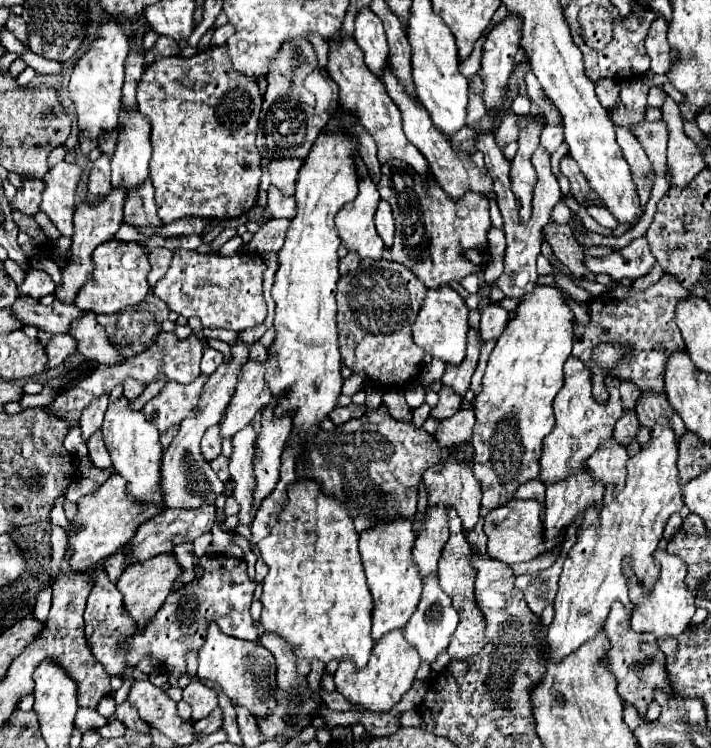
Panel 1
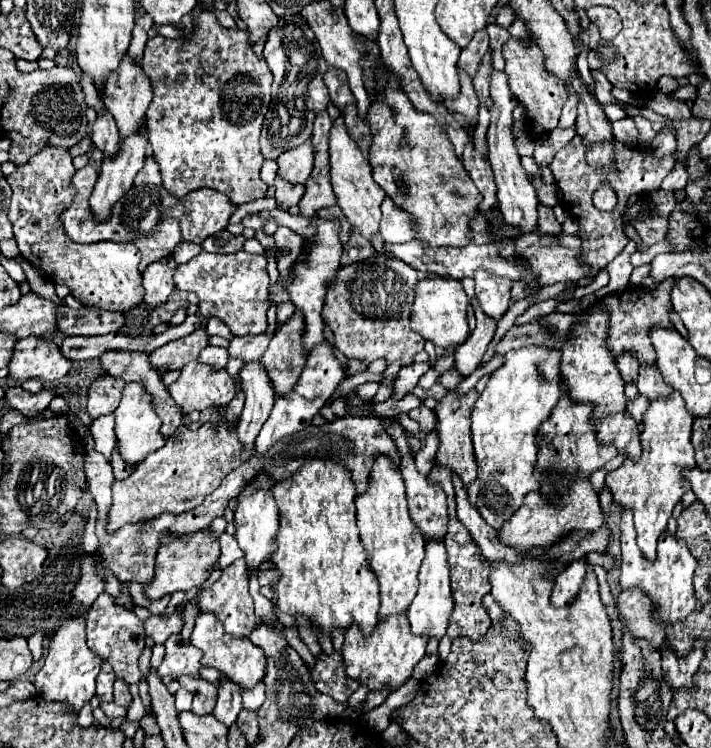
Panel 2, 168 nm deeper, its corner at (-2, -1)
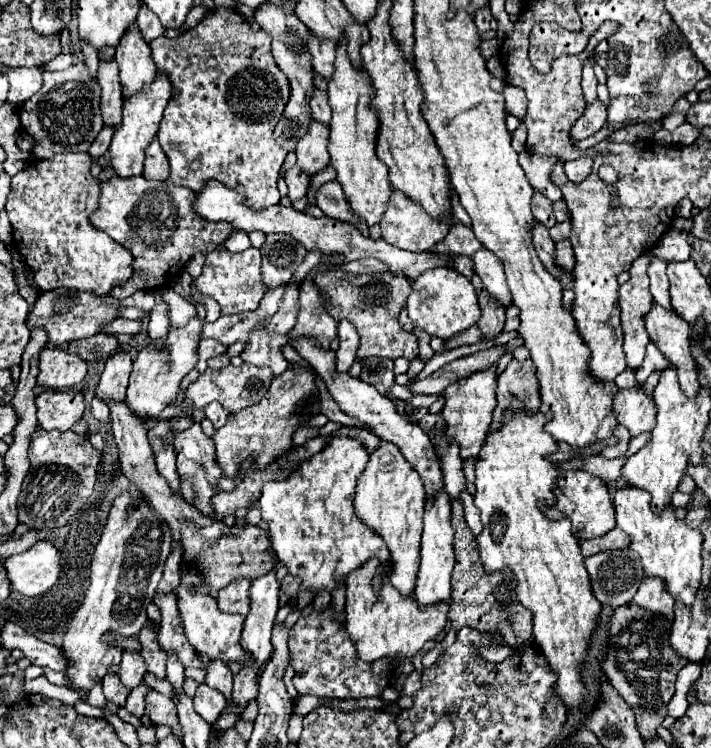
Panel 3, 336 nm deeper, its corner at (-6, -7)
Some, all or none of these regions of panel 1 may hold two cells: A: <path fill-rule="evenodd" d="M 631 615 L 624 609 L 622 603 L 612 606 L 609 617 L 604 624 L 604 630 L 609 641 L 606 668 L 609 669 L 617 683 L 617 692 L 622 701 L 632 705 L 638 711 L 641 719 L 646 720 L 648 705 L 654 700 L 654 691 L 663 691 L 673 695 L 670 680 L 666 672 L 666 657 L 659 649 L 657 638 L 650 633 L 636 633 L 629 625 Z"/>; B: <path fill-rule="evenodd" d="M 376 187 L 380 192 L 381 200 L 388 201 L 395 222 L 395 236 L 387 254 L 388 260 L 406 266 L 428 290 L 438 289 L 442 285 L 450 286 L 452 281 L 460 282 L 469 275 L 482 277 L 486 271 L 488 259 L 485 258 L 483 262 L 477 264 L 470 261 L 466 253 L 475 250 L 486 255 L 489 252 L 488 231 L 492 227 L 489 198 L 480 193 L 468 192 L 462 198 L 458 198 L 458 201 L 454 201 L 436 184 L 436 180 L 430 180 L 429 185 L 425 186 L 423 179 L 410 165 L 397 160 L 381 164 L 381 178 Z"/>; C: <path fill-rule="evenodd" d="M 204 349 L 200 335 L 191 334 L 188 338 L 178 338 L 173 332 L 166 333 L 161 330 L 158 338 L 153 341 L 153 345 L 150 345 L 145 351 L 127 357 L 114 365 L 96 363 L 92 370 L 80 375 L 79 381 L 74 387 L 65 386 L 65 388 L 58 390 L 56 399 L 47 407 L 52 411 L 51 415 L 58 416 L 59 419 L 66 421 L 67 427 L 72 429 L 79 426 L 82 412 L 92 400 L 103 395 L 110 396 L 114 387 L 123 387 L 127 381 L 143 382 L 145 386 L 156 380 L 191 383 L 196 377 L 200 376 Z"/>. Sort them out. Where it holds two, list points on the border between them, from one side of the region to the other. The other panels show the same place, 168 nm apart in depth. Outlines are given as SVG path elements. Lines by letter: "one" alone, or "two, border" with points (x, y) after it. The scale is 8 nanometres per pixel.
A: one
B: one
C: one

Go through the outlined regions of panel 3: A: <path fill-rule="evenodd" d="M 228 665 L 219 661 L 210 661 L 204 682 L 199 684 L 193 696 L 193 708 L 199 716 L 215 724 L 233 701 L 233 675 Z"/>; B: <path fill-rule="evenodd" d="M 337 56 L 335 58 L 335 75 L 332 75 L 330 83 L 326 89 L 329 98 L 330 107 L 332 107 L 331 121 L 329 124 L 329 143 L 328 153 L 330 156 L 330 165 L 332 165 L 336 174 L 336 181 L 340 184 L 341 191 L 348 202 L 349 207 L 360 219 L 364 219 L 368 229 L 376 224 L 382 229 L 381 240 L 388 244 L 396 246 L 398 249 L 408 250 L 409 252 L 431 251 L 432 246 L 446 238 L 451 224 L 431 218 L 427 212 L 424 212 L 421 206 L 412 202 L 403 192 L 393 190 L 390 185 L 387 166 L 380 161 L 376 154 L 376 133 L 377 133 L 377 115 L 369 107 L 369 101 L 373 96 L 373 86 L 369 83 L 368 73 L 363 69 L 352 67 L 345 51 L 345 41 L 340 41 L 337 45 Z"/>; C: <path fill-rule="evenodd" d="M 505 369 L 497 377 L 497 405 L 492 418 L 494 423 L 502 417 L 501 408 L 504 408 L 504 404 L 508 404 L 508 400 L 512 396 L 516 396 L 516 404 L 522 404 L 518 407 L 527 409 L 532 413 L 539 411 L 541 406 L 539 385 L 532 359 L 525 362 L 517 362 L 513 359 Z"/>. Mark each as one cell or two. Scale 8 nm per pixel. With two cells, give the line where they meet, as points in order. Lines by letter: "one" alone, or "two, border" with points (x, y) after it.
A: two, border (203, 682), (215, 688), (225, 698), (228, 705)
B: two, border (393, 190), (390, 194), (387, 208), (379, 223)
C: one

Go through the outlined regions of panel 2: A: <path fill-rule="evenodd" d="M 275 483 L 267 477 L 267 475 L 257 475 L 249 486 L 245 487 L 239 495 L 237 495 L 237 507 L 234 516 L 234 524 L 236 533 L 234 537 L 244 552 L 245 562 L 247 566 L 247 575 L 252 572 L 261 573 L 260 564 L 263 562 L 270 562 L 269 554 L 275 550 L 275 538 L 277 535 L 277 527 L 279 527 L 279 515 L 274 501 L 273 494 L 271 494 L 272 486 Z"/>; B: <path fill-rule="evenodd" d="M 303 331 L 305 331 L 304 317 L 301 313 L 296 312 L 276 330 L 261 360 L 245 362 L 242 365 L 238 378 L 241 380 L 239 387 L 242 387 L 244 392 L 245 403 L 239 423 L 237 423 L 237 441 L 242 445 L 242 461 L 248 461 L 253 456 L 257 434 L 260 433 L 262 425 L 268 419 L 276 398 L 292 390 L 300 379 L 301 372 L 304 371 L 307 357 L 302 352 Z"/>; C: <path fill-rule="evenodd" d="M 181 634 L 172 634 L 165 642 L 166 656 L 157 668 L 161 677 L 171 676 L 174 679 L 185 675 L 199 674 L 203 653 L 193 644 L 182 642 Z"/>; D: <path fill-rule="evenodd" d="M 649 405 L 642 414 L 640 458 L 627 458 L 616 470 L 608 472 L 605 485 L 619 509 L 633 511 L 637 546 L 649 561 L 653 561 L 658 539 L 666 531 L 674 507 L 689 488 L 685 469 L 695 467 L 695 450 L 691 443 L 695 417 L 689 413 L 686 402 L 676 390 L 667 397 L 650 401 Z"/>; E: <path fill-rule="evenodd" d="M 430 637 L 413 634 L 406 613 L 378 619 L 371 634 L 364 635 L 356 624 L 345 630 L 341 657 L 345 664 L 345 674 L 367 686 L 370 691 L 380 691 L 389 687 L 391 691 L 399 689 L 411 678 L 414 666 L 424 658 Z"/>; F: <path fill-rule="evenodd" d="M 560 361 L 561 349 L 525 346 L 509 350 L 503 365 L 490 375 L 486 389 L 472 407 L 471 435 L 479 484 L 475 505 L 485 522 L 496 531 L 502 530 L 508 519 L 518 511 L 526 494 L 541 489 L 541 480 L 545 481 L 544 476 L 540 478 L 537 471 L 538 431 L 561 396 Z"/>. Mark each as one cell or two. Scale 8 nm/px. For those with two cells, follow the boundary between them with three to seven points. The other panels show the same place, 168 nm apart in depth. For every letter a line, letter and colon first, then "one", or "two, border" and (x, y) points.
A: one
B: two, border (260, 360), (271, 381), (276, 397)
C: one
D: one
E: one
F: one

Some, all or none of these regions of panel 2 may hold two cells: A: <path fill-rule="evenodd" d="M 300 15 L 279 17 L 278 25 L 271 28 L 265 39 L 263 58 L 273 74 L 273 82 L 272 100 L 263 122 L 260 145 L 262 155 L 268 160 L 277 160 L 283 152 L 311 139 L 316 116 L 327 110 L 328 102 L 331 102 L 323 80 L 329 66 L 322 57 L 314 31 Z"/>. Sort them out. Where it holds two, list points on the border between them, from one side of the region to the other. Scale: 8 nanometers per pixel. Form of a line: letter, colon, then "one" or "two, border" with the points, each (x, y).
A: one

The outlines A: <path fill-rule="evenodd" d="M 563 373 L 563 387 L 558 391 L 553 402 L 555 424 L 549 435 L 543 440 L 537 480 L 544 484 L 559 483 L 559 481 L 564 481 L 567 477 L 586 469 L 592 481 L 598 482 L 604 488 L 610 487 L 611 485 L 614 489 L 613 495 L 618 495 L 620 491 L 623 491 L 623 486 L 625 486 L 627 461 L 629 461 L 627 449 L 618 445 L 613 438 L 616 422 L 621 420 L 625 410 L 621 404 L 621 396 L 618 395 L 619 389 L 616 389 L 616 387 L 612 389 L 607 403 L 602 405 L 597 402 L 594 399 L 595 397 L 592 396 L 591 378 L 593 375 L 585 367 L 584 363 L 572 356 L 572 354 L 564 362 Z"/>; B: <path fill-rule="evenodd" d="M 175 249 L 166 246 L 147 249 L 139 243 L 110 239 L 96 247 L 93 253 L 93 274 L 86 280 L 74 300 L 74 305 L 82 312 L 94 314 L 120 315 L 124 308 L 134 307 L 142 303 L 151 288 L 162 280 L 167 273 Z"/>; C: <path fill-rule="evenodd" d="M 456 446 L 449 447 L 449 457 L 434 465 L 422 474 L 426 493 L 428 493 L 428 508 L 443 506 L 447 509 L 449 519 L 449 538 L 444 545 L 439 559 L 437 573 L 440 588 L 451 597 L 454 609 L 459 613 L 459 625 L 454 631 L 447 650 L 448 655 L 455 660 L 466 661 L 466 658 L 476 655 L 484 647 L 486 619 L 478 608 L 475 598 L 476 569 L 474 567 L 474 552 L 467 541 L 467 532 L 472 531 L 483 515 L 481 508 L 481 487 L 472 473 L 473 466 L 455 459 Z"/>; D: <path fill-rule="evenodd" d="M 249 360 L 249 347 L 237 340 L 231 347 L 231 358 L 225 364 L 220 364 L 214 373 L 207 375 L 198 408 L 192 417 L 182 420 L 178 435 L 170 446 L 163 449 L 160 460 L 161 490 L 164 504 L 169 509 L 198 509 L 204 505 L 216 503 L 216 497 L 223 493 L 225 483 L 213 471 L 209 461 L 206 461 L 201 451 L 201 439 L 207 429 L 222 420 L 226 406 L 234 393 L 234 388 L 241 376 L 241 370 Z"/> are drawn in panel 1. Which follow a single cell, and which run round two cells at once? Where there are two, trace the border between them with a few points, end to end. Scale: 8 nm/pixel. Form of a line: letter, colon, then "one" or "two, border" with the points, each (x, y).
A: two, border (612, 438), (608, 437), (585, 461), (584, 466), (586, 468)
B: two, border (148, 251), (150, 269), (146, 279), (151, 287)
C: two, border (447, 510), (450, 507), (454, 510), (461, 522), (462, 528), (466, 532)
D: one

